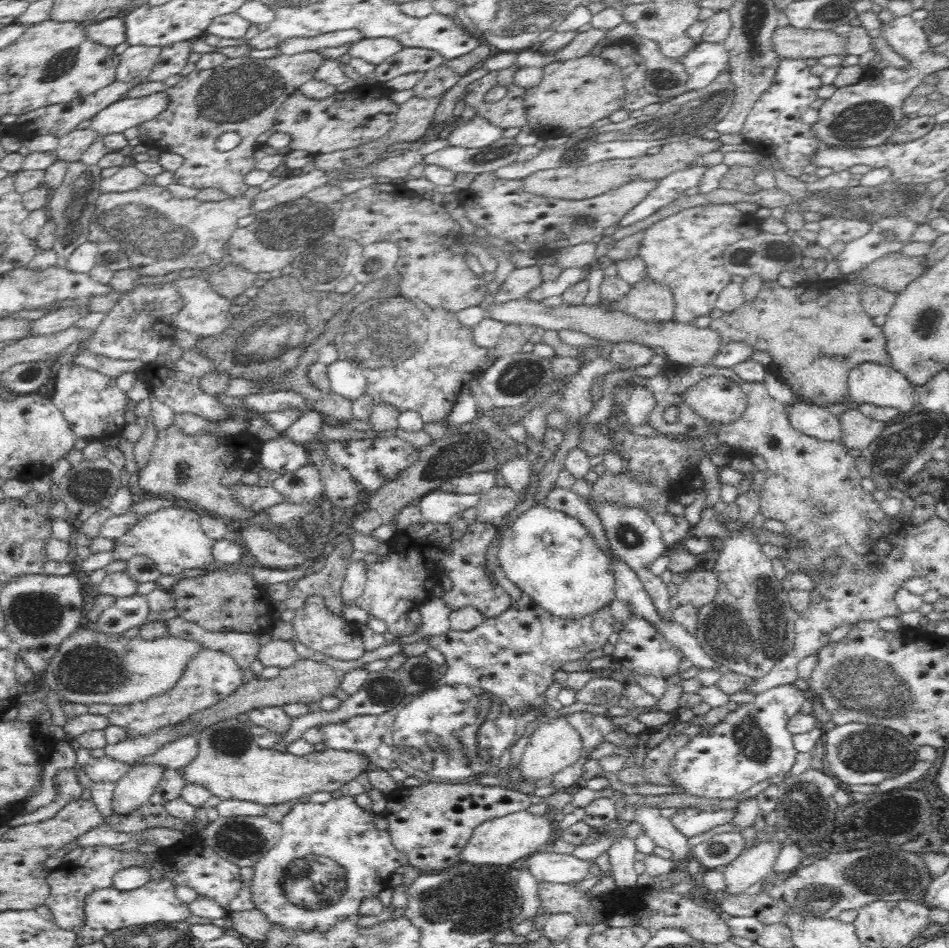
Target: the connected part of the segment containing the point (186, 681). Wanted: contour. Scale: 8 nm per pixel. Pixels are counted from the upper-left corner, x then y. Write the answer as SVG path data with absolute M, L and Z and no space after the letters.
M203 648L186 662L184 672L170 690L142 702L113 705L111 712L105 716L106 723L125 728L128 737L144 736L156 728L186 721L190 715L217 705L234 694L242 683L242 668L232 657L224 652Z

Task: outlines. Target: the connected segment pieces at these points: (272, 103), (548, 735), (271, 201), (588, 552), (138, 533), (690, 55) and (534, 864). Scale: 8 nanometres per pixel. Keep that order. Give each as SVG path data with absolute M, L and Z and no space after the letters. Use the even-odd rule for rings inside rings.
M302 52L290 56L277 56L264 58L262 60L251 60L250 58L230 58L212 70L193 71L182 80L166 88L164 92L170 99L168 110L162 111L155 119L143 122L139 128L141 149L157 148L162 153L170 152L178 154L184 159L184 164L174 172L174 181L187 187L202 190L205 188L217 188L226 192L231 197L240 197L249 187L244 183L244 177L256 169L257 160L254 157L256 140L266 130L271 130L274 124L276 112L284 101L292 94L299 91L302 84L314 79L318 68L328 58L319 52ZM224 132L236 132L240 135L241 142L229 152L219 152L214 147L214 142Z
M566 717L543 718L531 734L530 743L526 746L519 762L519 770L524 777L534 781L552 777L553 774L574 764L582 754L584 743L580 733L567 721Z
M312 170L309 174L290 175L268 190L259 192L250 202L250 212L257 214L279 204L302 198L311 190L321 187L329 180L324 172Z
M543 504L532 506L512 520L510 527L503 534L497 558L509 582L546 612L560 619L584 618L604 607L610 608L611 602L617 598L613 560L609 554L598 547L598 543L582 522L558 510L551 510Z
M164 508L154 514L146 514L130 532L115 540L114 559L130 561L141 556L158 568L162 575L177 578L188 569L204 569L213 561L212 550L215 542L208 539L200 528L199 516L187 508Z
M704 42L696 44L692 51L689 51L679 60L687 76L689 76L687 81L687 93L708 87L720 76L720 73L728 71L728 58L727 51L720 43Z
M545 849L526 858L521 865L540 883L567 885L576 883L589 875L594 860L580 860L572 854L561 854Z

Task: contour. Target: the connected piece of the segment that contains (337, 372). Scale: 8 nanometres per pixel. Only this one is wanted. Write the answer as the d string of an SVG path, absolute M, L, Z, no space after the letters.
M339 358L327 365L326 375L330 392L336 396L353 401L366 393L366 379L350 361Z

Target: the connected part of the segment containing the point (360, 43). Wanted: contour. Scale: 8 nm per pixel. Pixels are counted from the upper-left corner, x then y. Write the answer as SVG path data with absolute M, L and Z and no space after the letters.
M370 38L361 39L352 43L348 50L348 55L352 59L362 59L364 62L378 67L386 58L397 54L403 50L394 38Z

